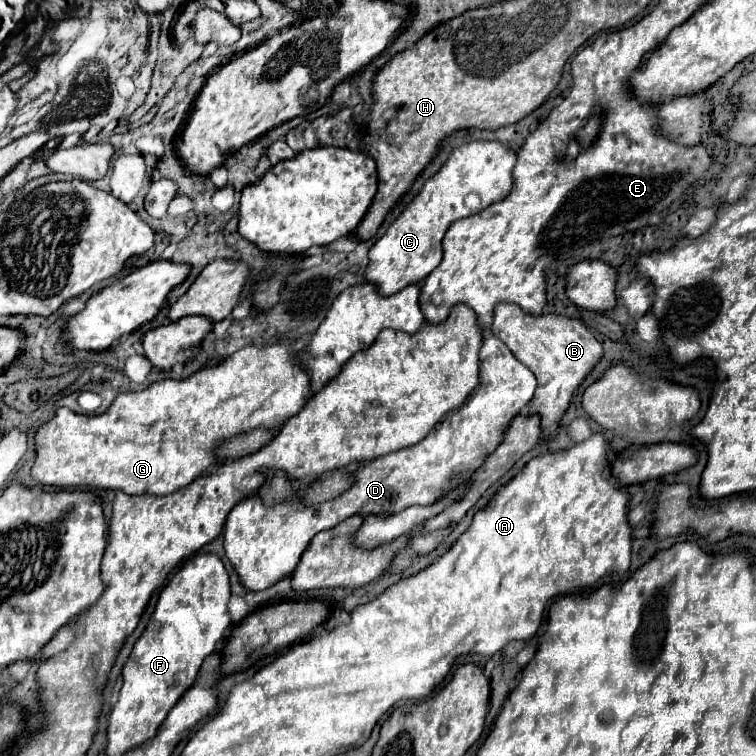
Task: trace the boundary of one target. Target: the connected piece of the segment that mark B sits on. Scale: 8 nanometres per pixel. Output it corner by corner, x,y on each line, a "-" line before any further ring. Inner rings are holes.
497,303
493,311
491,333
499,337
511,353
527,365
537,377
537,391
529,403
531,411
541,415
543,435
553,435
565,409
569,407
573,391
583,383
583,379
591,373
597,361
603,355
601,343
595,335
579,321
565,315
543,313
543,315
527,315
515,303

